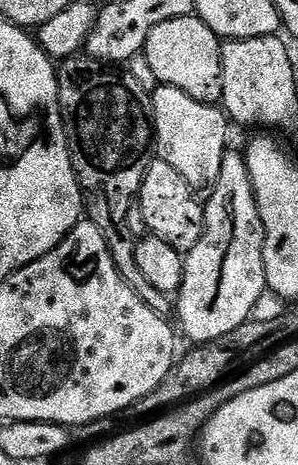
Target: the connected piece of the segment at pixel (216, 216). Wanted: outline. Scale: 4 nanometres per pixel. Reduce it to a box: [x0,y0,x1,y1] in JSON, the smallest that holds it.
[175,148,267,344]

